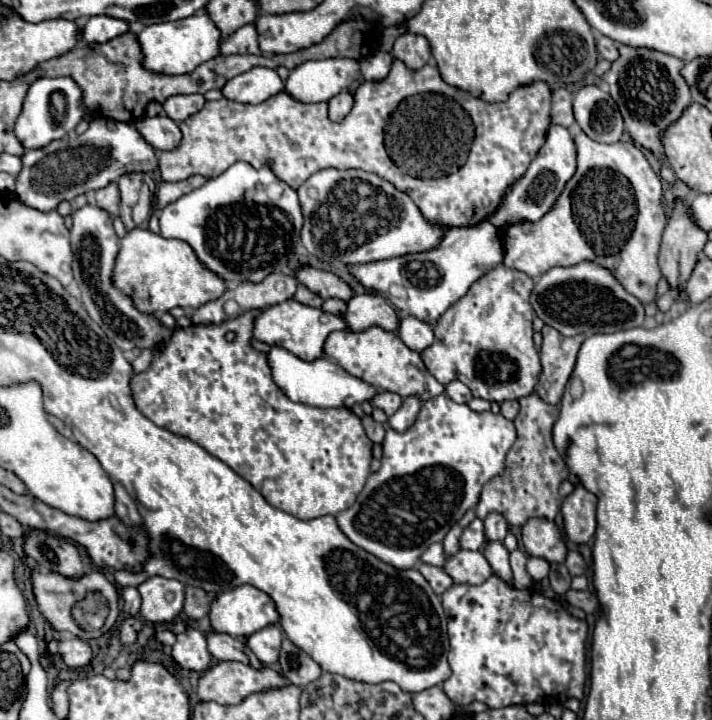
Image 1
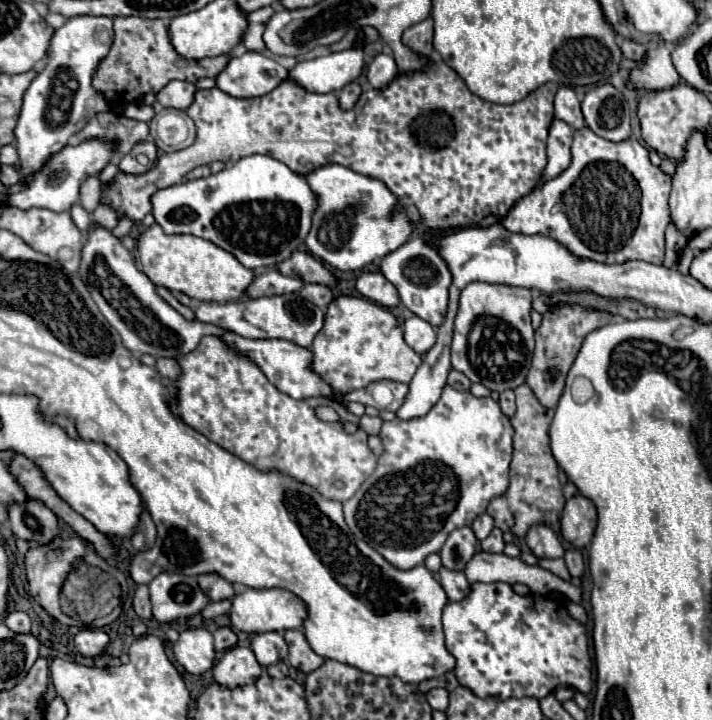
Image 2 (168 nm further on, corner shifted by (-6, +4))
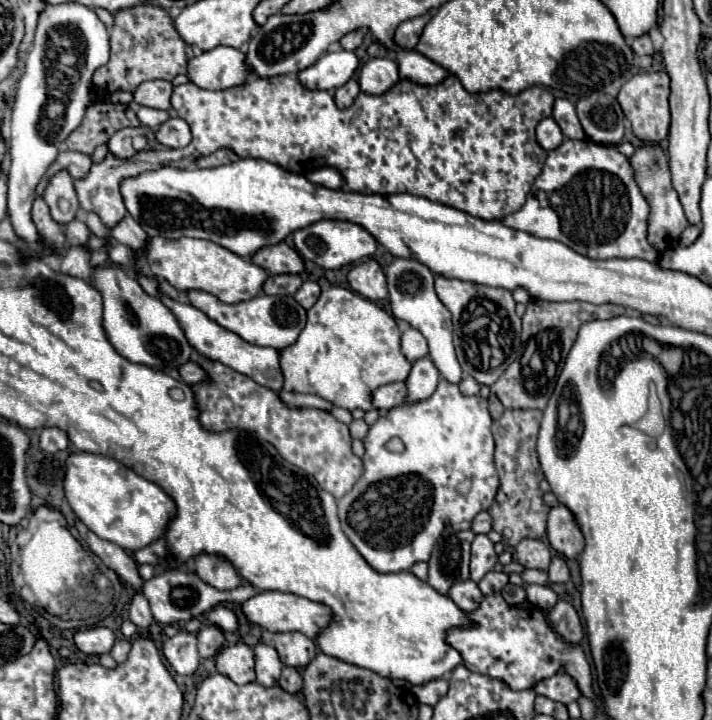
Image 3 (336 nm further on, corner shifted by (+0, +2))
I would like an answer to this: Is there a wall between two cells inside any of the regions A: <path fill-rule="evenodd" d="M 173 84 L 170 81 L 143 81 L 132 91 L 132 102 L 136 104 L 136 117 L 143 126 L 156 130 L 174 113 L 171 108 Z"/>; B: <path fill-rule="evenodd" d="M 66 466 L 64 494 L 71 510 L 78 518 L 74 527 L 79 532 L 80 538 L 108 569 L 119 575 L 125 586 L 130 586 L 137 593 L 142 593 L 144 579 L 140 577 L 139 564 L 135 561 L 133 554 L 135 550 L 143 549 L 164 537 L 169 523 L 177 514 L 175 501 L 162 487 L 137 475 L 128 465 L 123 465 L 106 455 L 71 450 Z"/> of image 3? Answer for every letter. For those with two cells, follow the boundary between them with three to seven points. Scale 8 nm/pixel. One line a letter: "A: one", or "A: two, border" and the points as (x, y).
A: two, border (137, 107), (144, 105), (171, 110)
B: two, border (77, 519), (102, 538), (118, 544), (132, 555)

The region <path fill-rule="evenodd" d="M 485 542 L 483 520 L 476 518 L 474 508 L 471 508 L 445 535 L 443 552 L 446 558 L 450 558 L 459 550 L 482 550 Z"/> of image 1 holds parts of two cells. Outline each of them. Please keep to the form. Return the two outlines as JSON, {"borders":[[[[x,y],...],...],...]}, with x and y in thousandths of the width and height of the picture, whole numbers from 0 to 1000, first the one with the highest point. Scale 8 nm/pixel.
{"borders":[[[[662,706],[660,708],[656,708],[649,721],[639,726],[638,732],[633,732],[632,738],[628,739],[628,743],[625,743],[625,747],[621,751],[622,767],[626,775],[635,774],[635,771],[642,769],[645,764],[647,764],[646,746],[650,742],[653,732],[656,732],[663,721],[667,719],[666,706]]],[[[673,719],[663,721],[662,726],[653,732],[646,746],[647,764],[677,764],[681,753],[683,746],[678,722]]]]}

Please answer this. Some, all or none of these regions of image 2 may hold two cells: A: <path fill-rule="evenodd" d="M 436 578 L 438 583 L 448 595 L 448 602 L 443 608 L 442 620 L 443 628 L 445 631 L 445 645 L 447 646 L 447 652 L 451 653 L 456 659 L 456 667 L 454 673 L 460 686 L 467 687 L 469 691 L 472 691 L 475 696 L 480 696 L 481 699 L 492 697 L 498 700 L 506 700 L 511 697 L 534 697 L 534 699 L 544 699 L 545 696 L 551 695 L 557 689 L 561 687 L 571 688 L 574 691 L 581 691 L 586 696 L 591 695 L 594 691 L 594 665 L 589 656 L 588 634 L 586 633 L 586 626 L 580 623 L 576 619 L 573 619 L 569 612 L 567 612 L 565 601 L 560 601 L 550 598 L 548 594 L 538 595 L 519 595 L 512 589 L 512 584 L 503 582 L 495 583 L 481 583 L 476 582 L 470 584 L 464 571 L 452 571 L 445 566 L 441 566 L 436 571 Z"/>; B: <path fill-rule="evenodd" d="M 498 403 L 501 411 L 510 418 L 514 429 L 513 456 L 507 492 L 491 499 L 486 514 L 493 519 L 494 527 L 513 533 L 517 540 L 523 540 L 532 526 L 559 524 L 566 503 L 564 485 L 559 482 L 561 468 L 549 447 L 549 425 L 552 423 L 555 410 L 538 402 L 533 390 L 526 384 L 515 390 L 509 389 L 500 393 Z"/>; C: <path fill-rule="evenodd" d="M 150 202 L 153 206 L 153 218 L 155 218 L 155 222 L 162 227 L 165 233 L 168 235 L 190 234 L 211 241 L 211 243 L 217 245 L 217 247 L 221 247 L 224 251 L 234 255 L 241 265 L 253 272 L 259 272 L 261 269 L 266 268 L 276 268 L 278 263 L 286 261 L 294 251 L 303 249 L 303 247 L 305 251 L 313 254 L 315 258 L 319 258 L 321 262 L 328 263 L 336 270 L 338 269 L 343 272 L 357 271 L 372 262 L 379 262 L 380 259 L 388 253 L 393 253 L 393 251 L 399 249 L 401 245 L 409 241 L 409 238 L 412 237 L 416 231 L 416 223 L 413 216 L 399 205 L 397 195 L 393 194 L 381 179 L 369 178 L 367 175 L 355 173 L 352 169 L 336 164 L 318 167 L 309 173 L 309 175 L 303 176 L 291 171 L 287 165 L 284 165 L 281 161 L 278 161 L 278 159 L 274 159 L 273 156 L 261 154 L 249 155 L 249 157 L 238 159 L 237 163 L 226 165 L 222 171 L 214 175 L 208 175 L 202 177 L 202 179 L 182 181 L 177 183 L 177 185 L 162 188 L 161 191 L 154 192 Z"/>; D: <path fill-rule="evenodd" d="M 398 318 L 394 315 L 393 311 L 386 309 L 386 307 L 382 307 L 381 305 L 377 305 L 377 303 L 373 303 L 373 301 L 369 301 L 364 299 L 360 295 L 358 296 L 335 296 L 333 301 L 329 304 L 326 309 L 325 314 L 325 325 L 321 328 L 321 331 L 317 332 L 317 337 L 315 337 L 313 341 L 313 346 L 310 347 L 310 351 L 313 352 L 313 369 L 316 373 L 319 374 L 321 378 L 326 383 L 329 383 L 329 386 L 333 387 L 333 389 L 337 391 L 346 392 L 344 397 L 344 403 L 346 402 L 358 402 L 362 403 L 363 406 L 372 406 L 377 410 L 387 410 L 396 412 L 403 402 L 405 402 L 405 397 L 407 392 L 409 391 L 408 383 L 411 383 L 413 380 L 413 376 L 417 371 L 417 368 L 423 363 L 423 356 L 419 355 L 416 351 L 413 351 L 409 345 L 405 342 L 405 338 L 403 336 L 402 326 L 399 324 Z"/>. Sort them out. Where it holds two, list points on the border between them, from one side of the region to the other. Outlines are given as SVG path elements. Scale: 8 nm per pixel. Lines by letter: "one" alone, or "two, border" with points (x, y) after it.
A: two, border (470, 584), (468, 592), (463, 598), (448, 600)
B: two, border (514, 390), (516, 408), (509, 417)
C: two, border (306, 176), (316, 205), (311, 214), (311, 225), (304, 238), (304, 247)
D: two, border (407, 384), (388, 379), (376, 380), (366, 386), (350, 390), (346, 393)

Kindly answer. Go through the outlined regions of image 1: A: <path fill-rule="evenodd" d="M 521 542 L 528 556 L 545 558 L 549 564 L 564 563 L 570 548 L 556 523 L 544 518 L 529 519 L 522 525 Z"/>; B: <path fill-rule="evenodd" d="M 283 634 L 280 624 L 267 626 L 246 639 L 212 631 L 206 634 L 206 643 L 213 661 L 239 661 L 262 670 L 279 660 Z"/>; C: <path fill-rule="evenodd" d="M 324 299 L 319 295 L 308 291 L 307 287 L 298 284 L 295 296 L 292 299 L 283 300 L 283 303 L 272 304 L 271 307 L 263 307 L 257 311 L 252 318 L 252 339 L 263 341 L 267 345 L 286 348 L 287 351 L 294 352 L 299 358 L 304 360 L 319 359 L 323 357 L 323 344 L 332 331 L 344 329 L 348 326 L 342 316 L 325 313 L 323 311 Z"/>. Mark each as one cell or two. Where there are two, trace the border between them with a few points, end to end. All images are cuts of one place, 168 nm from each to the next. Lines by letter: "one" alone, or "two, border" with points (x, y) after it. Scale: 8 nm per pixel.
A: one
B: two, border (245, 639), (246, 646), (264, 665)
C: two, border (292, 298), (309, 306), (321, 308)

